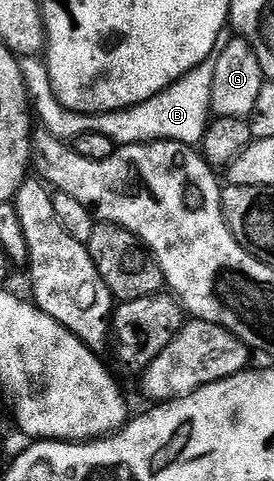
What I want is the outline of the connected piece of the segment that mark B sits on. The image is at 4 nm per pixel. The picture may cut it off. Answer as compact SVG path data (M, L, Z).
M25 56L20 63L25 86L29 90L31 110L40 129L51 132L51 136L61 142L73 144L79 136L99 132L99 136L107 136L118 147L144 142L182 142L184 146L197 148L202 145L211 123L212 81L216 66L213 60L199 64L163 92L111 114L80 114L69 110L55 96L49 79L49 67L40 57Z

